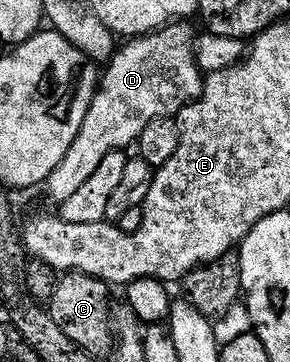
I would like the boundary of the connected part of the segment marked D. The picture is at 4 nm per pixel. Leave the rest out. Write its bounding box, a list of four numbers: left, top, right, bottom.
[43,20,204,204]

